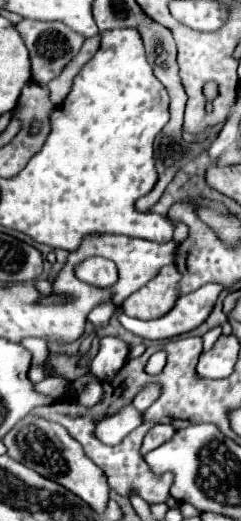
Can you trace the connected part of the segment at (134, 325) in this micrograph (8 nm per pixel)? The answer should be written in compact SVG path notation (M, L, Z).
M205 284L203 288L197 288L195 292L181 296L177 300L177 306L169 314L149 322L125 316L125 312L121 312L121 306L117 306L117 320L125 330L149 340L175 338L179 334L195 330L209 318L223 288L225 286L221 284Z

